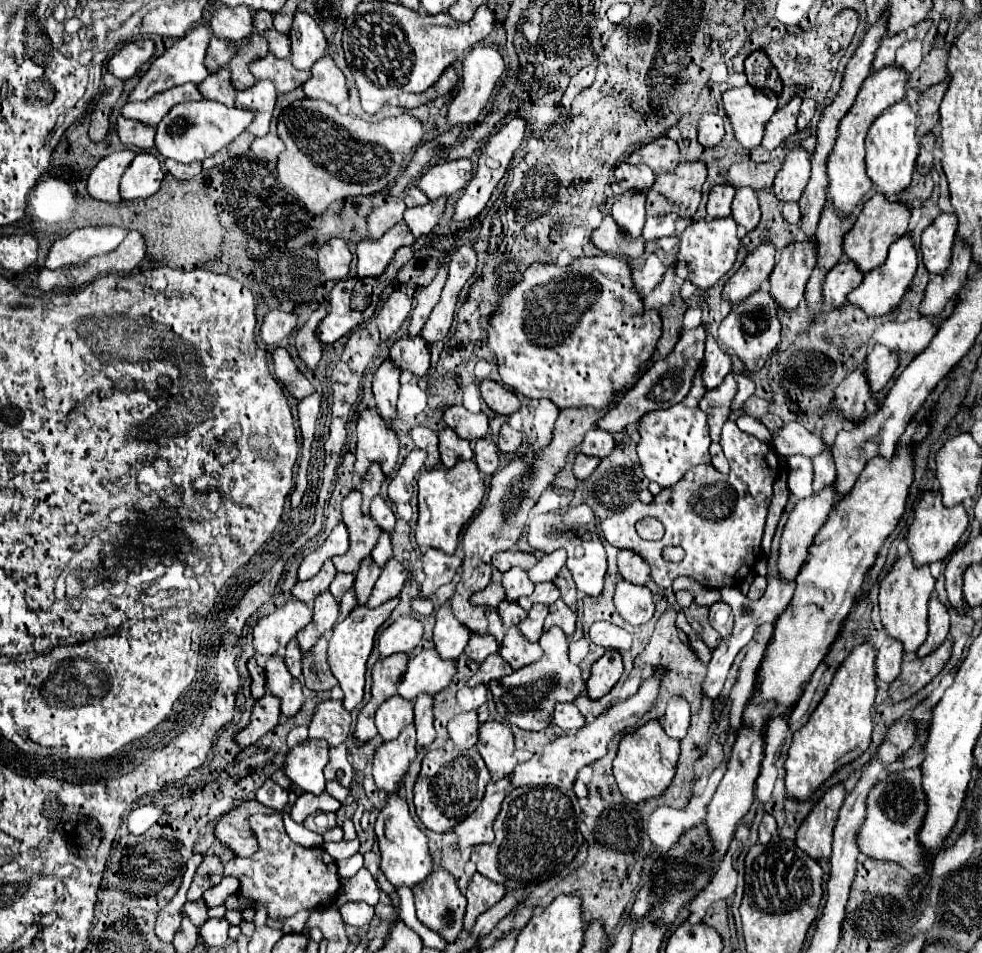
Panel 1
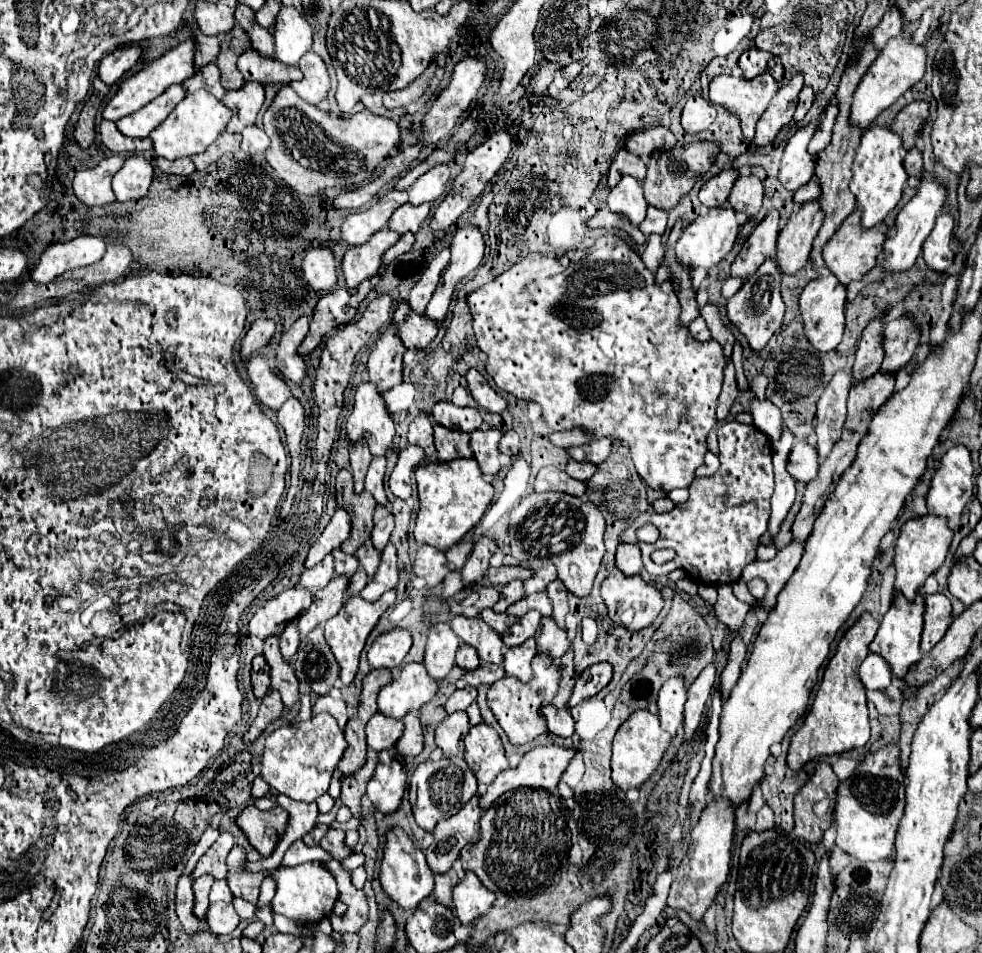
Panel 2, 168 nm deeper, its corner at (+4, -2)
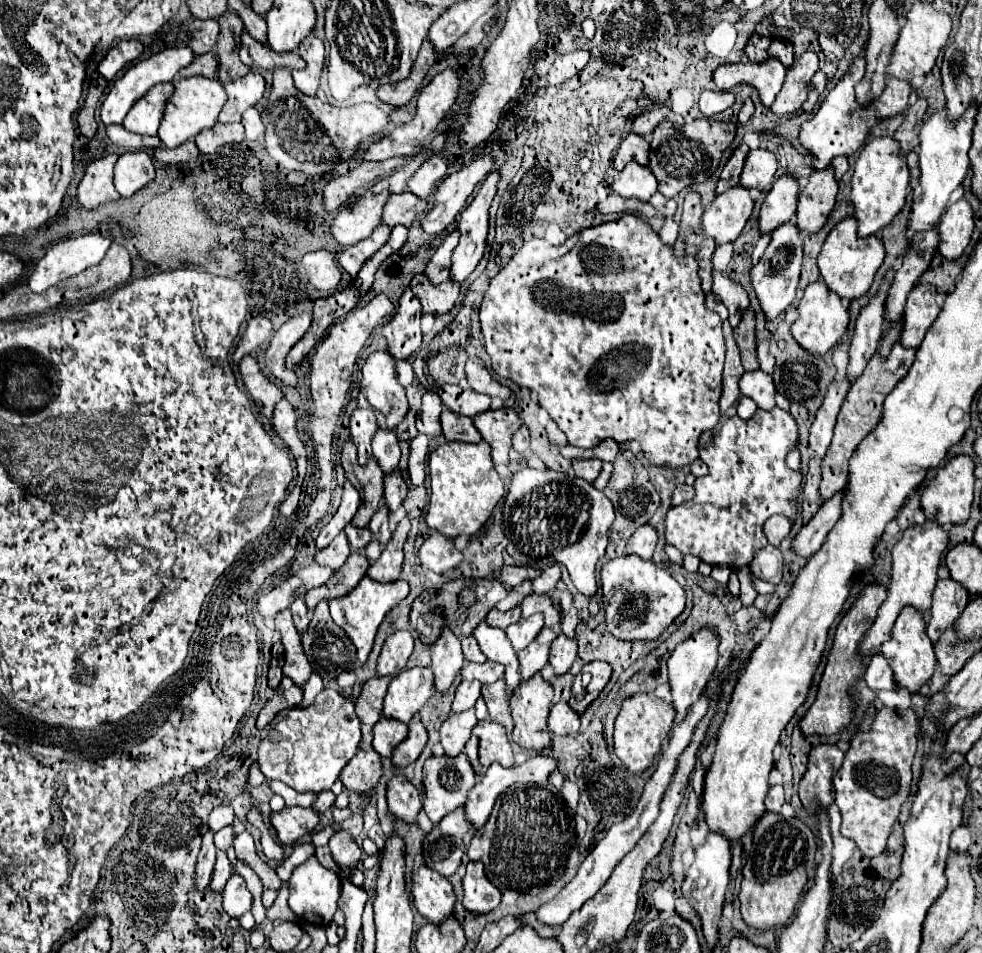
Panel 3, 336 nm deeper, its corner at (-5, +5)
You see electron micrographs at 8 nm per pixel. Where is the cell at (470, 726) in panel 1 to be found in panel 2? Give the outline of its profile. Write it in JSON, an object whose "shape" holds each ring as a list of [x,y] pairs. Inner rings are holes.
{"shape":[[[464,711],[448,715],[436,727],[436,745],[444,751],[444,757],[462,755],[462,739],[470,729],[468,715]]]}

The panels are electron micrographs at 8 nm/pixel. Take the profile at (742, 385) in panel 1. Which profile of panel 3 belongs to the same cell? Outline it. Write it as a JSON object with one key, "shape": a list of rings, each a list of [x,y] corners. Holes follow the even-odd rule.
{"shape":[[[751,310],[747,312],[747,316],[743,316],[743,324],[739,324],[739,328],[735,328],[733,332],[741,350],[741,364],[745,372],[755,372],[759,364],[755,358],[755,316]]]}

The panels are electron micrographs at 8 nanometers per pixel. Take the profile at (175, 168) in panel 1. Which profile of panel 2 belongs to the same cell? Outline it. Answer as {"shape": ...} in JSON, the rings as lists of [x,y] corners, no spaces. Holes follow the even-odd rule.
{"shape":[[[158,157],[158,159],[156,159],[156,167],[158,167],[160,171],[172,173],[172,175],[190,175],[190,173],[196,169],[190,157],[186,157],[186,159],[174,159],[174,161],[168,161],[168,159]]]}

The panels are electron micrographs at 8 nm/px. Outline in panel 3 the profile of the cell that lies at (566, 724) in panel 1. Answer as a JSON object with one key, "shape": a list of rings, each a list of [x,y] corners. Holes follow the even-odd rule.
{"shape":[[[567,702],[553,704],[549,712],[549,730],[561,736],[575,736],[579,732],[579,714]]]}

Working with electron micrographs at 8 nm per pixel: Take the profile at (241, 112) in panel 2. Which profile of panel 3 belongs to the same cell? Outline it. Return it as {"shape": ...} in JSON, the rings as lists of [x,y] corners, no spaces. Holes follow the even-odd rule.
{"shape":[[[251,72],[249,76],[223,84],[223,88],[229,94],[229,100],[219,114],[219,122],[241,122],[243,112],[263,98],[265,78],[259,72]]]}

